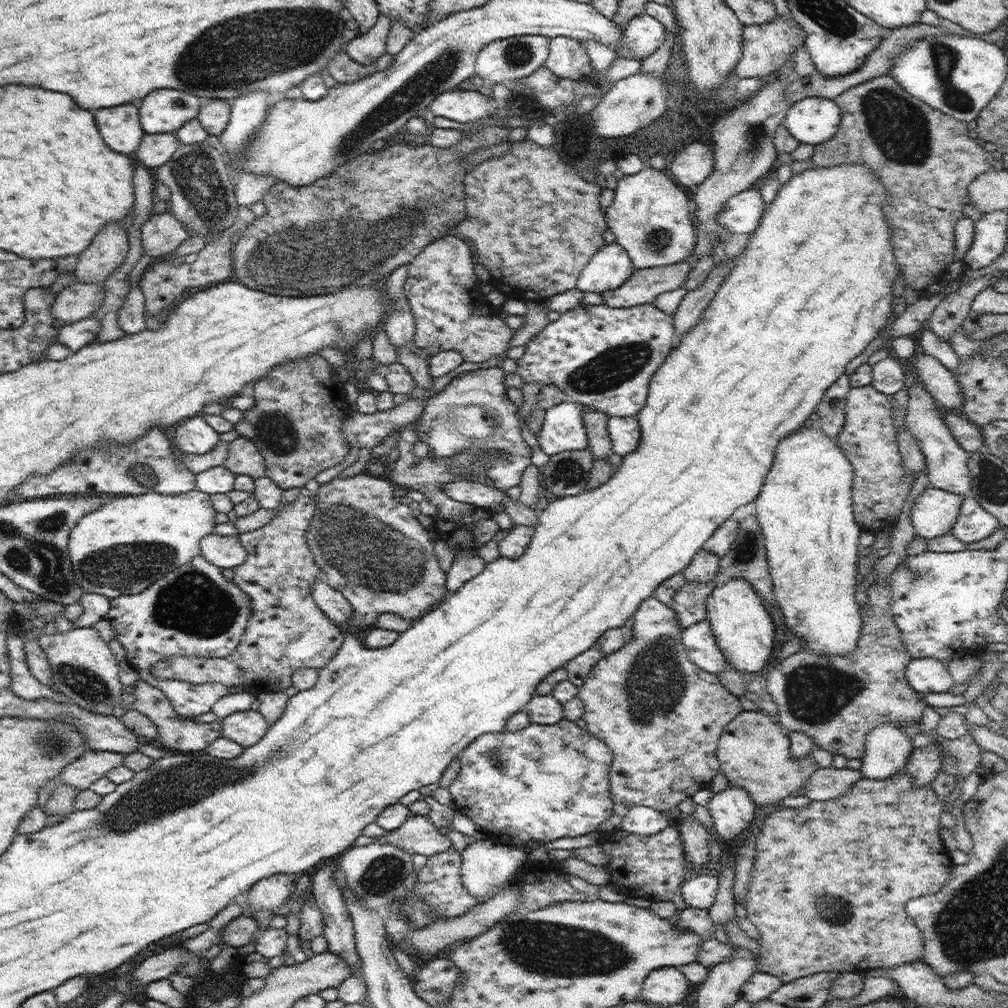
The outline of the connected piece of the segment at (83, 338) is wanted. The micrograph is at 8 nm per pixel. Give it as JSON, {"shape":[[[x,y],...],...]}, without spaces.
{"shape":[[[94,315],[69,323],[58,328],[57,342],[65,344],[70,352],[76,352],[83,346],[92,342],[92,339],[100,332],[101,320]]]}

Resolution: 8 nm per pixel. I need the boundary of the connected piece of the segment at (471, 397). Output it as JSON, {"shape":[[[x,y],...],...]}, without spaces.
{"shape":[[[501,366],[497,367],[489,367],[486,369],[477,369],[472,371],[465,371],[463,373],[455,376],[449,384],[446,385],[445,389],[440,391],[439,393],[433,394],[426,401],[426,406],[424,407],[423,413],[420,418],[417,420],[417,431],[418,432],[418,442],[426,442],[428,446],[430,446],[431,451],[429,456],[431,458],[442,458],[442,457],[453,457],[458,453],[464,452],[466,449],[470,449],[473,451],[482,451],[485,456],[483,456],[483,467],[487,472],[486,476],[489,478],[492,486],[496,487],[498,490],[506,492],[506,490],[510,490],[512,486],[518,486],[520,484],[520,478],[522,478],[522,474],[524,474],[524,470],[526,470],[527,466],[531,464],[531,448],[528,444],[523,440],[521,429],[523,417],[520,415],[520,408],[515,407],[514,403],[510,401],[510,397],[506,394],[505,384],[505,374],[502,371]]]}

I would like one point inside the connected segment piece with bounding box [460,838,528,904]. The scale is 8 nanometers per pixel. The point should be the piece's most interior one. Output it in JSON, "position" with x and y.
{"position":[486,865]}

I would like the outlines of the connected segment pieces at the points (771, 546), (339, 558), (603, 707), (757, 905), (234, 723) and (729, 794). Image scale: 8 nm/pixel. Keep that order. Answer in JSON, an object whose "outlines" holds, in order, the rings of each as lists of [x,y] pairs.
{"outlines":[[[[817,426],[804,427],[797,430],[792,436],[788,436],[786,440],[778,443],[775,455],[774,464],[767,474],[762,486],[760,494],[756,497],[755,505],[757,512],[757,519],[761,526],[764,538],[765,549],[767,554],[767,563],[769,564],[769,573],[773,580],[773,593],[777,606],[780,607],[784,614],[784,620],[787,628],[793,632],[793,634],[802,640],[803,648],[810,651],[814,651],[816,655],[834,655],[840,657],[848,657],[856,651],[856,645],[858,645],[858,639],[862,632],[863,620],[860,614],[859,602],[856,598],[856,587],[859,582],[856,581],[856,577],[859,574],[856,571],[857,561],[859,560],[858,551],[860,549],[859,536],[861,533],[861,526],[857,523],[853,513],[853,466],[850,464],[846,453],[839,447],[836,441],[826,436],[822,429]]],[[[366,471],[352,477],[347,477],[346,479],[335,477],[328,483],[322,483],[319,486],[317,494],[318,499],[316,499],[316,514],[312,517],[310,526],[306,531],[306,540],[314,555],[316,564],[319,566],[320,570],[322,570],[322,578],[332,588],[341,592],[346,597],[346,600],[352,605],[354,614],[348,622],[352,627],[374,624],[375,620],[378,619],[382,613],[399,614],[404,620],[413,622],[416,619],[419,619],[424,613],[437,607],[441,603],[441,600],[449,595],[446,586],[447,573],[442,571],[438,564],[438,558],[436,557],[436,552],[434,552],[434,541],[430,539],[431,529],[420,525],[415,516],[416,511],[414,505],[406,505],[406,503],[403,504],[396,500],[393,491],[394,486],[393,482],[380,479],[375,475],[370,475]]],[[[652,595],[640,603],[640,606],[633,615],[634,623],[631,627],[633,632],[631,640],[620,650],[614,652],[614,654],[604,656],[599,660],[595,668],[592,668],[587,682],[579,687],[577,696],[580,696],[582,703],[584,703],[584,712],[581,718],[584,719],[589,732],[602,740],[602,742],[605,742],[610,747],[610,750],[612,750],[613,762],[609,777],[611,778],[610,790],[613,802],[624,803],[624,806],[628,809],[641,804],[642,806],[650,806],[661,812],[672,810],[674,806],[678,806],[686,798],[691,798],[699,790],[711,787],[714,777],[718,775],[720,770],[719,760],[717,759],[717,746],[720,735],[725,731],[725,726],[736,718],[738,714],[743,712],[743,707],[739,698],[736,698],[736,695],[730,694],[722,686],[717,675],[714,676],[714,674],[705,672],[688,657],[688,649],[684,647],[682,641],[682,628],[679,626],[676,613],[672,608],[666,606]]],[[[900,771],[884,780],[863,778],[850,788],[849,792],[838,798],[814,800],[804,808],[779,805],[764,819],[762,831],[757,835],[755,861],[743,904],[748,912],[746,918],[756,926],[761,936],[756,970],[777,976],[783,983],[823,970],[862,972],[874,968],[888,969],[920,960],[924,954],[925,940],[918,925],[906,912],[906,903],[910,899],[938,892],[954,872],[955,864],[949,857],[950,852],[944,846],[940,832],[940,814],[948,804],[934,792],[930,785],[918,788],[912,784],[912,778],[906,772]]],[[[256,710],[234,712],[221,723],[221,736],[241,744],[244,748],[258,744],[269,729],[264,716]]],[[[730,786],[720,793],[714,793],[706,808],[713,818],[716,837],[724,841],[742,834],[752,824],[757,811],[746,790]]]]}

